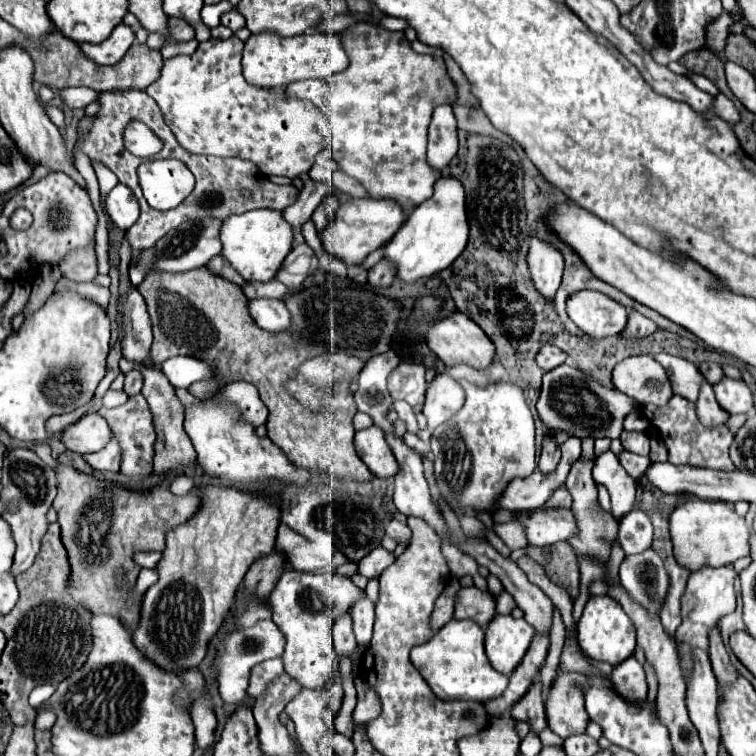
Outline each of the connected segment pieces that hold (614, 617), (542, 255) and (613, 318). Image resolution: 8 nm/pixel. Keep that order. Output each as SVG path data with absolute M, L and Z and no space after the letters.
M608 595L590 597L578 621L578 645L588 657L596 661L606 661L610 665L618 665L634 653L636 629L630 617L622 611L622 605L618 601L610 599Z
M530 239L526 263L536 291L544 299L554 299L556 289L560 287L562 269L564 269L560 251L556 251L548 243L542 243L540 239Z
M580 291L578 295L570 295L568 317L584 335L596 341L620 335L628 323L628 311L620 303L614 303L596 291Z

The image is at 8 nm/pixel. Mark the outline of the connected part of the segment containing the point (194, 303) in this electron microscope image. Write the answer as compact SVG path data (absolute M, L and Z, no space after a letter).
M206 267L186 273L160 273L148 275L144 285L136 287L152 319L154 343L152 359L154 363L164 363L174 355L192 355L210 361L216 375L204 386L193 383L188 391L199 399L207 399L230 381L252 383L264 405L270 409L266 429L268 437L286 453L294 463L322 471L328 475L342 475L344 481L368 481L372 479L370 469L354 451L354 427L352 417L356 407L322 407L318 411L302 407L288 389L284 387L296 375L302 353L302 333L290 335L270 335L262 331L248 313L246 295L234 283L210 275Z

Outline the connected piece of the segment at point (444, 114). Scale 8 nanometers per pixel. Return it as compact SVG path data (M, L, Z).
M438 105L432 113L428 127L428 163L436 169L444 169L458 151L456 117L452 105Z

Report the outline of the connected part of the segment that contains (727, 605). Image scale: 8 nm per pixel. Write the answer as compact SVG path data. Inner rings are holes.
M702 567L694 571L688 579L686 591L682 595L682 625L676 631L678 641L678 655L680 655L680 667L682 671L690 673L692 663L692 651L694 649L708 649L708 631L718 623L724 615L736 609L736 591L734 591L734 579L736 571L732 567Z

